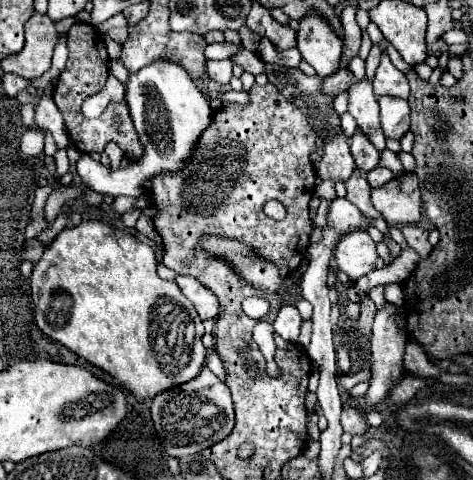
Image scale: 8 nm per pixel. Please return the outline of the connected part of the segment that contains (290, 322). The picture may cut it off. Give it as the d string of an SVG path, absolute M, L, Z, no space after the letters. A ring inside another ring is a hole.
M281 306L275 322L273 322L273 328L275 332L285 338L285 340L291 340L295 342L299 338L299 326L301 326L301 316L299 316L299 310L295 306Z

